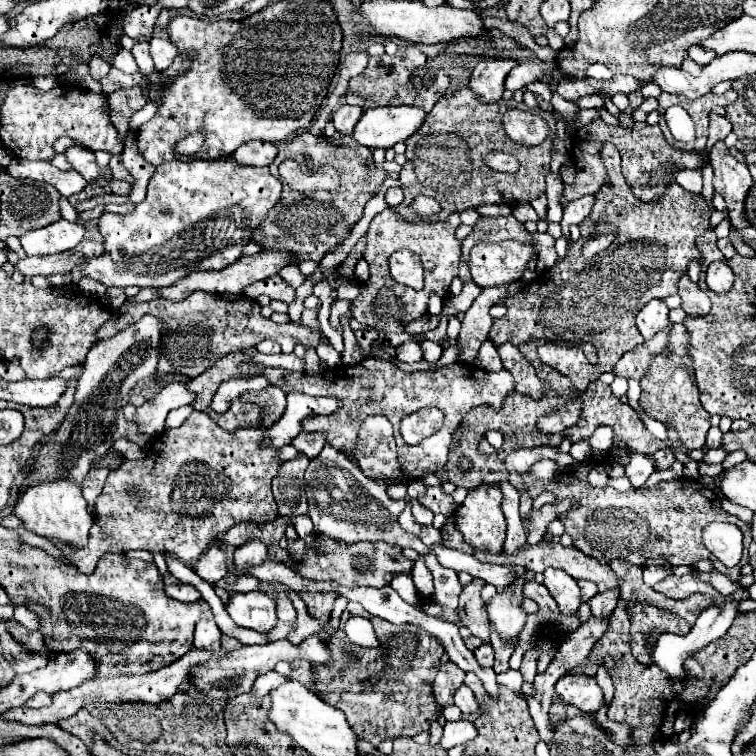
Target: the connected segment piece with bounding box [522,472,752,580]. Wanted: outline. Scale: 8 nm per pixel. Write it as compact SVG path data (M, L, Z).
M530 472L522 474L524 490L534 500L544 492L552 492L556 500L574 500L572 508L558 516L566 526L566 532L574 538L578 546L588 556L594 556L602 564L608 564L612 558L626 560L636 566L692 566L696 560L712 560L720 573L738 580L741 577L741 563L734 568L726 568L710 550L702 544L700 530L706 522L732 522L743 532L743 565L749 563L748 548L752 542L751 525L746 524L734 514L722 510L718 496L704 488L698 480L680 478L670 482L660 482L646 492L618 492L612 486L594 488L588 480L578 480L576 474L560 472L552 480L534 480Z

